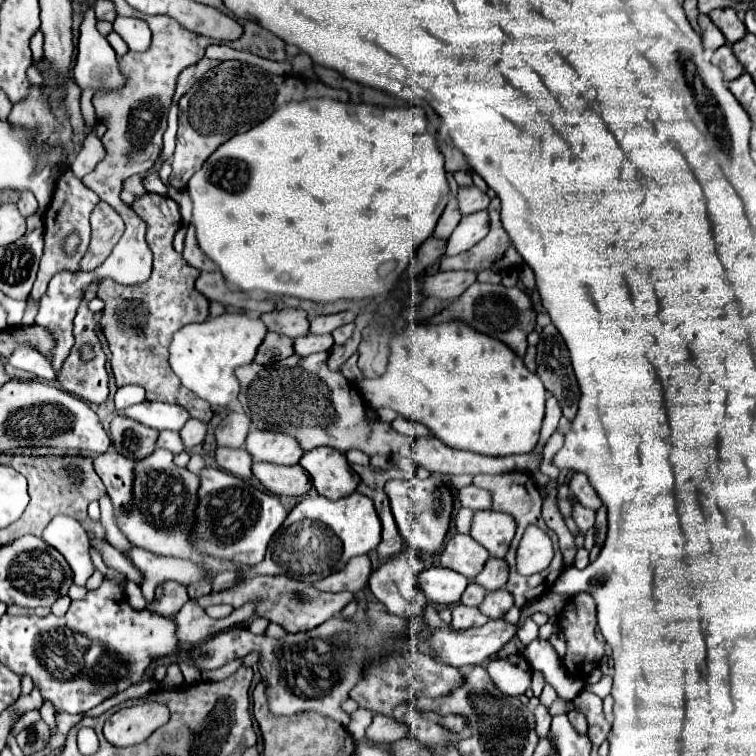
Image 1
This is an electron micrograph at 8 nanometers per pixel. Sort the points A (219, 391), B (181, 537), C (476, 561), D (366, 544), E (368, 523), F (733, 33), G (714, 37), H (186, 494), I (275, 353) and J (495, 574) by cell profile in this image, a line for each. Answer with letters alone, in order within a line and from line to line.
A
B H
C
D E
F
G
I
J

